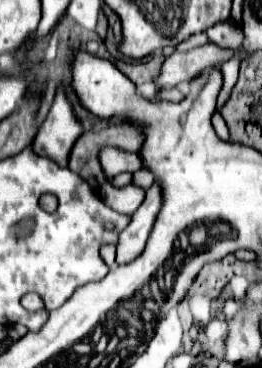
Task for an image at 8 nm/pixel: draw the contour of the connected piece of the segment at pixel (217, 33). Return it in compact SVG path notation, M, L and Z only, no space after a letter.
M231 20L223 22L223 24L215 24L213 28L207 30L207 36L209 36L209 42L217 44L219 48L237 50L243 44L243 34L241 34L241 30L235 30L231 26Z

